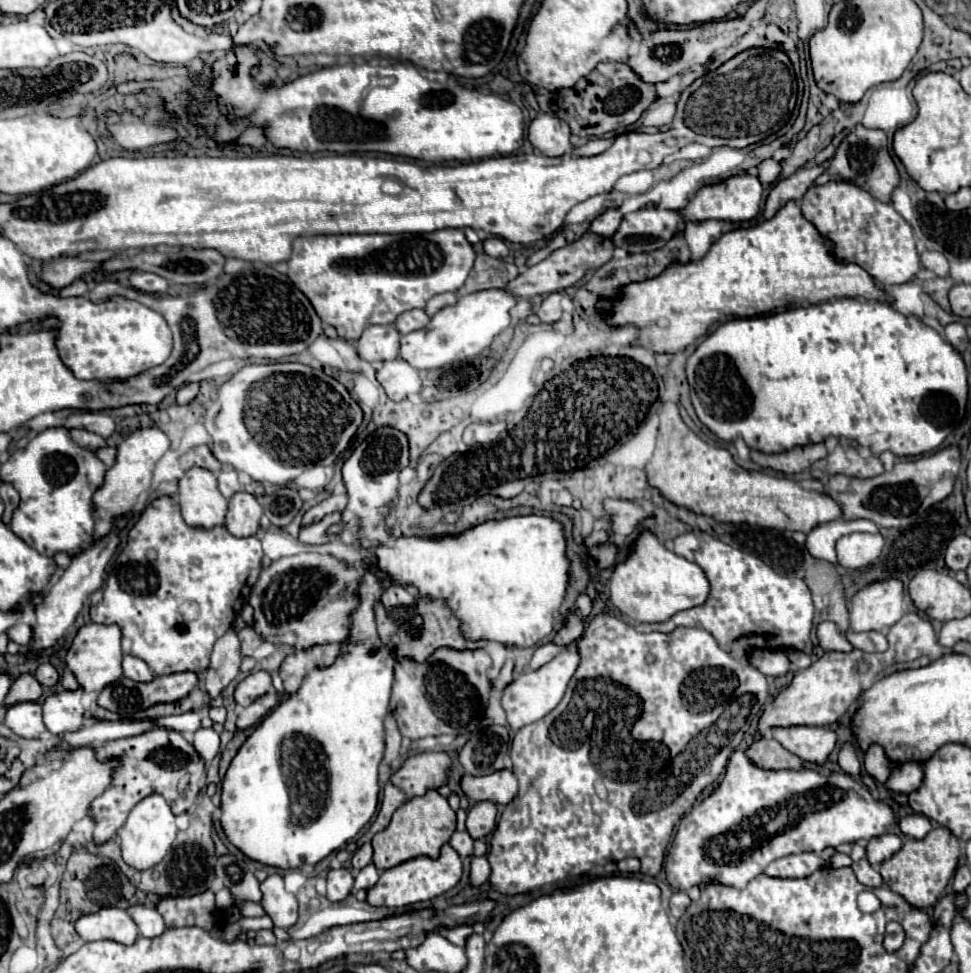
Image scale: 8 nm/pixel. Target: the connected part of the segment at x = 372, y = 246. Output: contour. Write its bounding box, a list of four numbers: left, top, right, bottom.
[287,228,475,340]

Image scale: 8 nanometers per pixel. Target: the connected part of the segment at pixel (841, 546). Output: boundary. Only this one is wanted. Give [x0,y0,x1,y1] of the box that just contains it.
[837,532,883,568]

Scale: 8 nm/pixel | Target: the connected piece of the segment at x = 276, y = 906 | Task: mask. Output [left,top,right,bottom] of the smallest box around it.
[261,874,297,930]

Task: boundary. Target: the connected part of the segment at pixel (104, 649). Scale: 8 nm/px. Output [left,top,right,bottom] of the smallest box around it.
[65,622,123,692]

